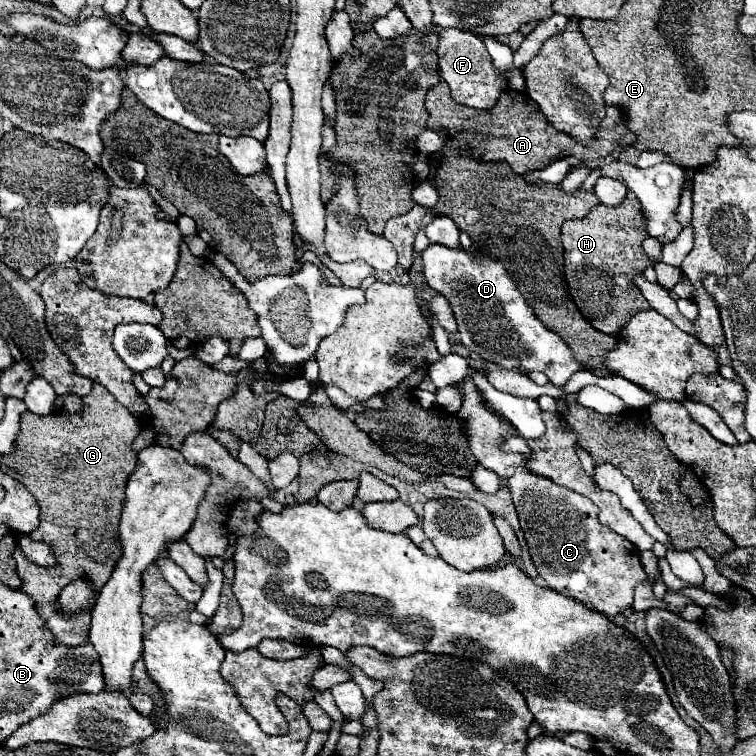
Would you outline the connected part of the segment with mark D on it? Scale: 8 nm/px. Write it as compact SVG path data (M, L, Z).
M429 245L421 257L427 285L451 301L461 343L469 351L507 369L523 367L527 371L541 371L555 387L563 387L575 371L583 369L561 337L543 327L533 315L499 261L489 259L483 253L473 259L463 249L447 249L443 245Z

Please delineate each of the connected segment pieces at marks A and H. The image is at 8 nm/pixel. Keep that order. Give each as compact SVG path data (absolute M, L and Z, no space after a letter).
M441 81L427 91L425 109L429 113L429 121L427 121L429 131L445 131L449 137L459 141L463 153L473 155L479 161L507 161L519 175L529 169L543 169L561 157L599 161L611 155L613 143L625 143L625 145L635 143L635 133L631 133L617 107L607 105L607 115L599 125L599 133L587 145L579 145L571 135L559 133L547 121L547 117L543 117L539 105L527 99L525 93L511 91L511 89L501 93L495 107L479 111L479 109L463 107L457 101L453 101L447 83Z
M627 193L627 199L619 207L597 205L583 219L563 223L565 279L571 297L583 317L601 333L617 337L637 311L651 309L649 301L631 281L635 273L641 275L647 267L655 265L641 247L647 237L647 217L643 217L639 199L633 193Z

